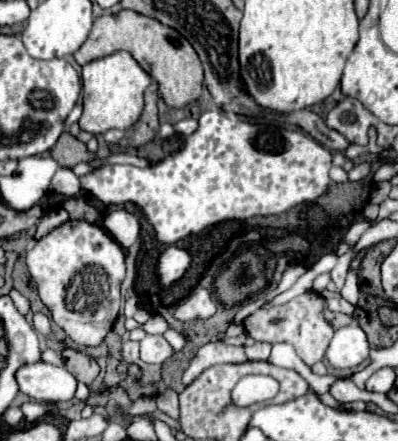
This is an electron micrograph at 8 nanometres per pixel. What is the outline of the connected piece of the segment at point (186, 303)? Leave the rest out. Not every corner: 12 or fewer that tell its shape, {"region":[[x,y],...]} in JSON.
{"region":[[196,287],[178,307],[180,321],[214,315],[214,299]]}

